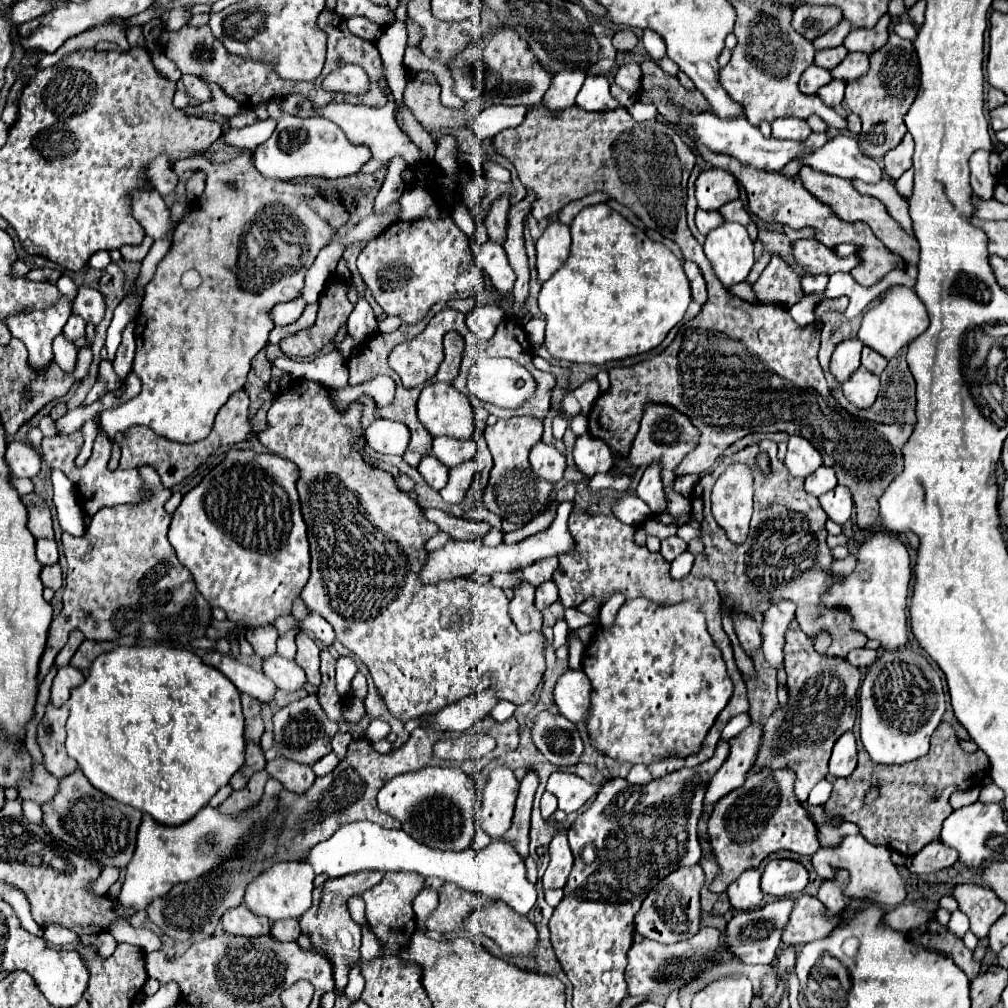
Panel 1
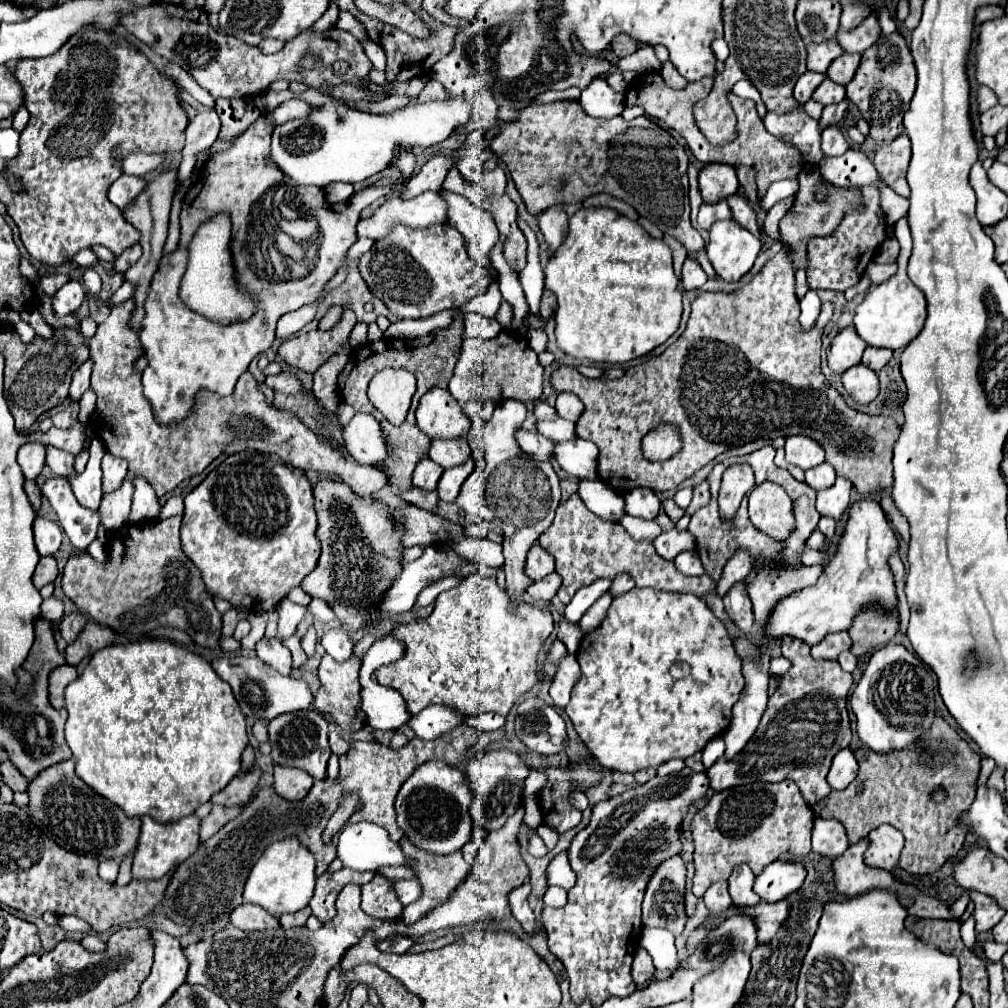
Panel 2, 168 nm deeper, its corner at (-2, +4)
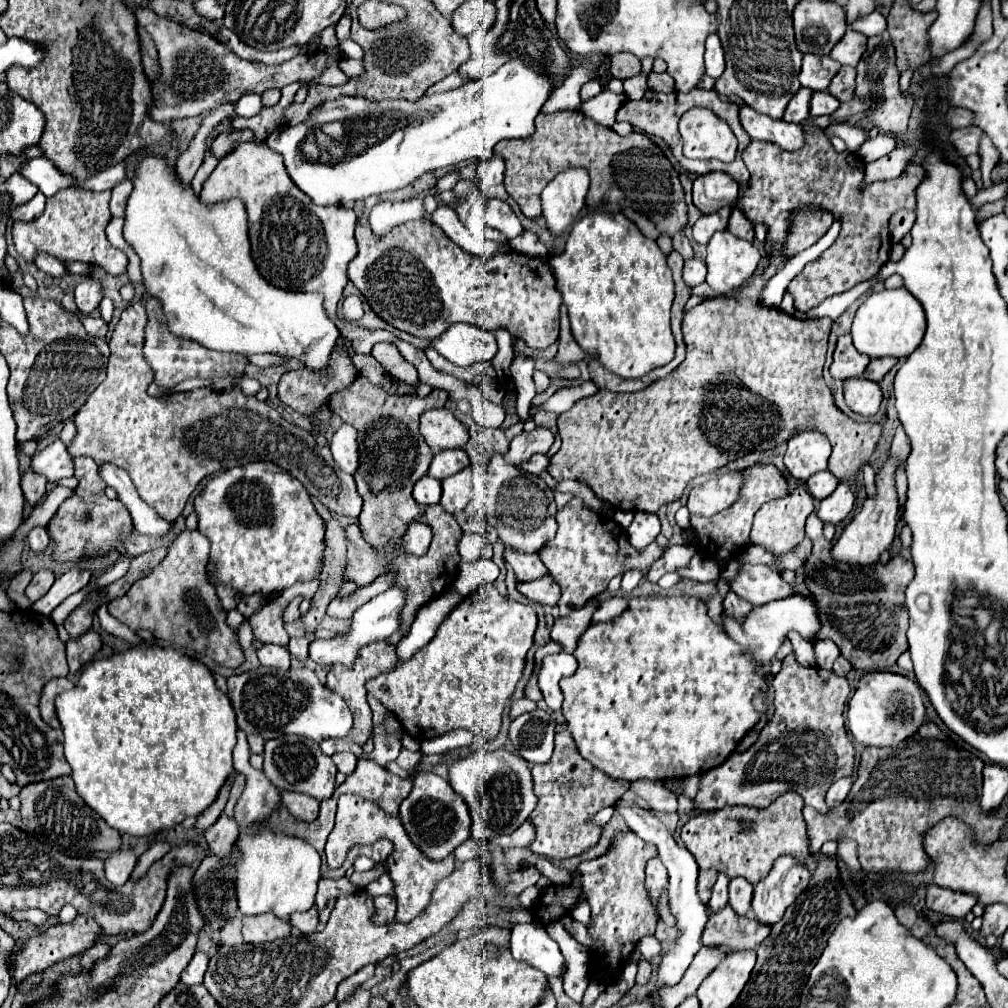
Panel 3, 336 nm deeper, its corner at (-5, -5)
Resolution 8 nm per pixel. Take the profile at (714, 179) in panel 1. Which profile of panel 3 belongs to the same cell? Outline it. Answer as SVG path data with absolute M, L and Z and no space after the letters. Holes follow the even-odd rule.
M709 172L693 182L693 204L701 210L701 214L713 214L723 206L733 206L737 198L739 198L739 184L725 172Z

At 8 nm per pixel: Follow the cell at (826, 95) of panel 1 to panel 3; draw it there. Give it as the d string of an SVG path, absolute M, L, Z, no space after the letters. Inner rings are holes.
M813 92L809 100L809 116L817 118L823 114L833 114L839 108L839 100L833 98L829 92Z

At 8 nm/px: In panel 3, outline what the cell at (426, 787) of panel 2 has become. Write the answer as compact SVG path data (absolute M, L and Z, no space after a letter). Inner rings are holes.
M419 772L413 778L411 794L401 802L399 816L413 844L431 860L447 858L471 836L471 816L467 812L467 804L453 792L445 778L439 778L433 772Z

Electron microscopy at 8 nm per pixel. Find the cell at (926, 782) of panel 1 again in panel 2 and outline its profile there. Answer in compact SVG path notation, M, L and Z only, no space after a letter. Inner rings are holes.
M942 717L934 719L932 729L914 747L888 755L878 755L868 747L860 747L856 751L856 761L860 765L858 777L842 791L832 789L820 817L844 823L850 843L866 837L882 823L896 827L906 839L900 867L908 873L934 873L948 859L958 855L966 831L956 827L956 819L974 801L980 755L974 753ZM936 787L944 787L948 793L942 805L930 801L930 793Z

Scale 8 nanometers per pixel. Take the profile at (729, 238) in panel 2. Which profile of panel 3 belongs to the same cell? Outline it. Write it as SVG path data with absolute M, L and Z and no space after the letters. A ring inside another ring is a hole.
M729 230L717 232L707 244L707 284L719 292L729 294L741 288L761 260L759 250Z

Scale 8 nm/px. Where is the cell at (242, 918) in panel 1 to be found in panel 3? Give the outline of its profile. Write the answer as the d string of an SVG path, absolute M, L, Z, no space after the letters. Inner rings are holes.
M261 914L261 916L247 916L243 918L243 940L247 944L261 944L271 942L277 938L285 938L291 932L291 924L287 920L281 920L277 916Z

